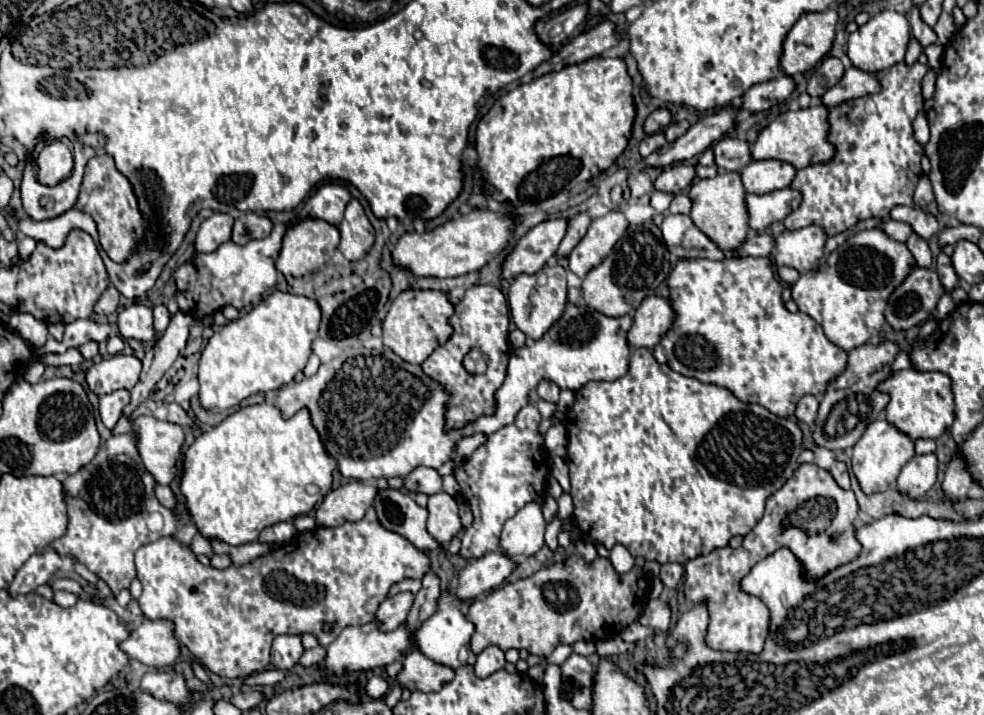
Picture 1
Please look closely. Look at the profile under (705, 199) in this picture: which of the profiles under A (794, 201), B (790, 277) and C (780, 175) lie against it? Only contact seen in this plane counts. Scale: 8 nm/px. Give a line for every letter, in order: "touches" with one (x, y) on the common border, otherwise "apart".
A: touches (747, 212)
B: apart
C: touches (741, 183)

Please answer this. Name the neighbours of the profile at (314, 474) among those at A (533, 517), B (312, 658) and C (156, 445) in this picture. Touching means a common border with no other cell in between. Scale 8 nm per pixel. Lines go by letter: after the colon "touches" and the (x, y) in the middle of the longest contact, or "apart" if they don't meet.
A: apart
B: apart
C: touches (181, 455)

